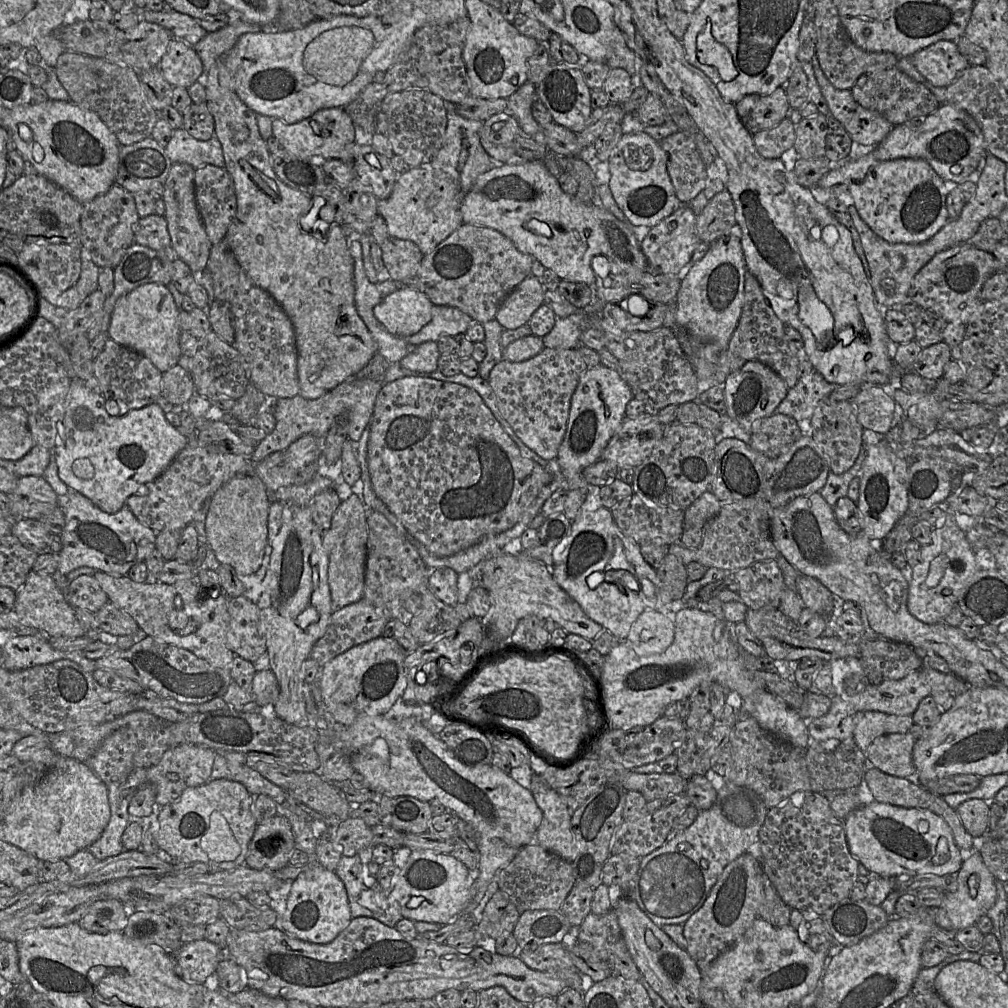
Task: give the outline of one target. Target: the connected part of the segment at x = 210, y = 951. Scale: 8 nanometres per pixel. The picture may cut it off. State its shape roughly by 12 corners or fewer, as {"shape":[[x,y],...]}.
{"shape":[[208,940],[185,943],[173,955],[178,975],[203,984],[222,950]]}

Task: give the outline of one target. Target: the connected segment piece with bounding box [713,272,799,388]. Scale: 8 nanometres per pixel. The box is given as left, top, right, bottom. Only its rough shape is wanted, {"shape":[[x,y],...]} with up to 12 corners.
{"shape":[[746,272],[741,316],[713,382],[759,361],[788,388],[799,359],[758,280]]}

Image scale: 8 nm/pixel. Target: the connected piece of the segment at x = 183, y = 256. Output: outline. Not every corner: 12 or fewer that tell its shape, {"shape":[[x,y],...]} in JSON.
{"shape":[[173,163],[164,217],[173,254],[194,274],[212,243],[198,211],[195,170]]}

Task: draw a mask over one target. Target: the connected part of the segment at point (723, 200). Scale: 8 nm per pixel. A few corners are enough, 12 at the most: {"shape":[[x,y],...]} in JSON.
{"shape":[[725,189],[697,215],[700,240],[735,230],[735,206]]}

